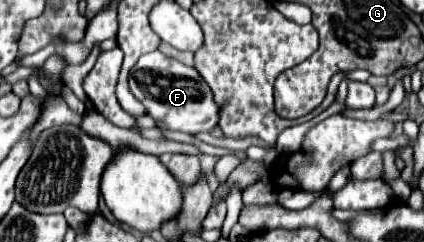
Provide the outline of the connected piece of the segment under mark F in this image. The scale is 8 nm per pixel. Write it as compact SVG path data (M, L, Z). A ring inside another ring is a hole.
M151 51L139 57L129 71L129 89L161 129L197 135L209 133L219 121L219 107L215 105L213 93L197 69L169 59L161 51Z

